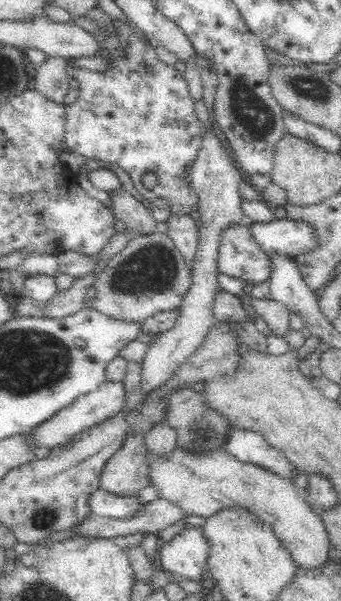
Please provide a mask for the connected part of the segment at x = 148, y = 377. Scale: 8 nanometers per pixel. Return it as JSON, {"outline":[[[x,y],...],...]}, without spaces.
{"outline":[[[206,133],[201,141],[199,150],[195,153],[195,159],[190,167],[190,188],[198,199],[200,212],[199,245],[196,249],[196,257],[193,262],[193,285],[181,303],[181,313],[176,325],[150,345],[143,358],[143,369],[137,391],[147,394],[157,388],[171,374],[171,371],[180,365],[198,345],[212,321],[211,307],[214,293],[219,288],[220,268],[219,256],[222,241],[226,232],[241,226],[248,227],[251,222],[241,209],[239,196],[239,183],[242,181],[240,172],[228,157],[228,154],[220,144],[220,140],[210,133]]]}

